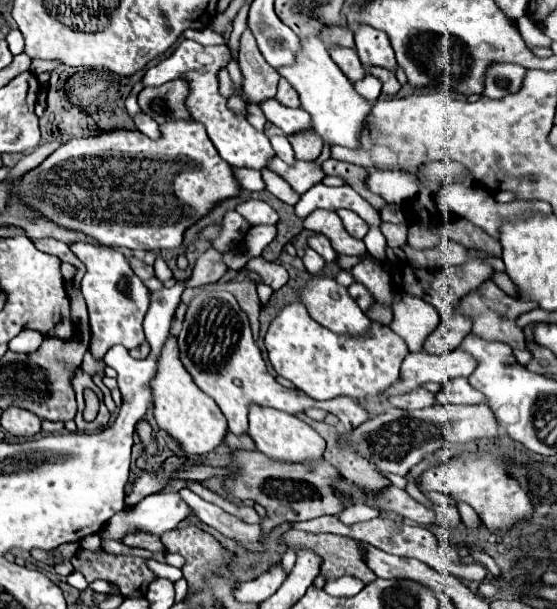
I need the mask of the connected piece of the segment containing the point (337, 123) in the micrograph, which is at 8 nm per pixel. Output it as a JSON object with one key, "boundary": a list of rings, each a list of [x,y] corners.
{"boundary":[[[311,35],[303,37],[299,51],[295,55],[295,63],[287,65],[287,67],[279,67],[277,71],[299,93],[301,107],[313,117],[315,131],[319,133],[319,137],[323,141],[329,141],[335,145],[345,145],[345,147],[359,145],[359,135],[369,117],[371,103],[365,101],[353,89],[353,83],[333,63],[333,59],[329,57],[327,45],[319,37],[311,37]]]}

